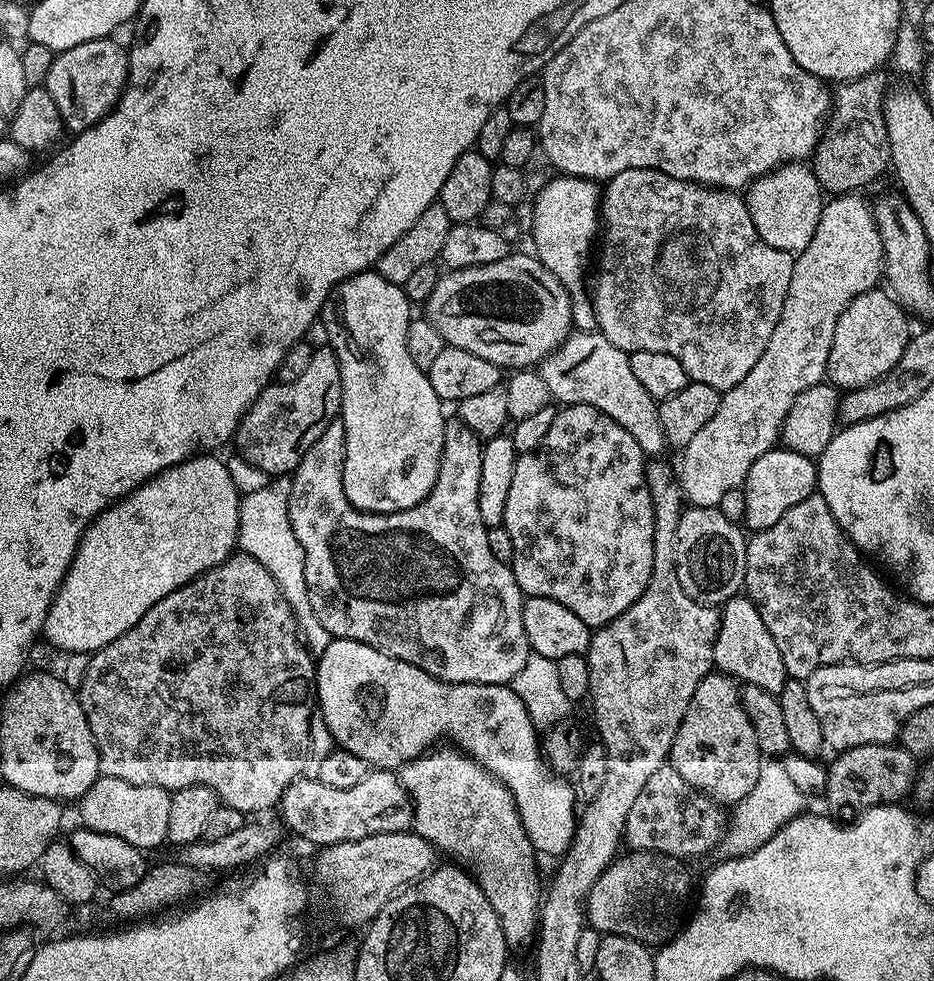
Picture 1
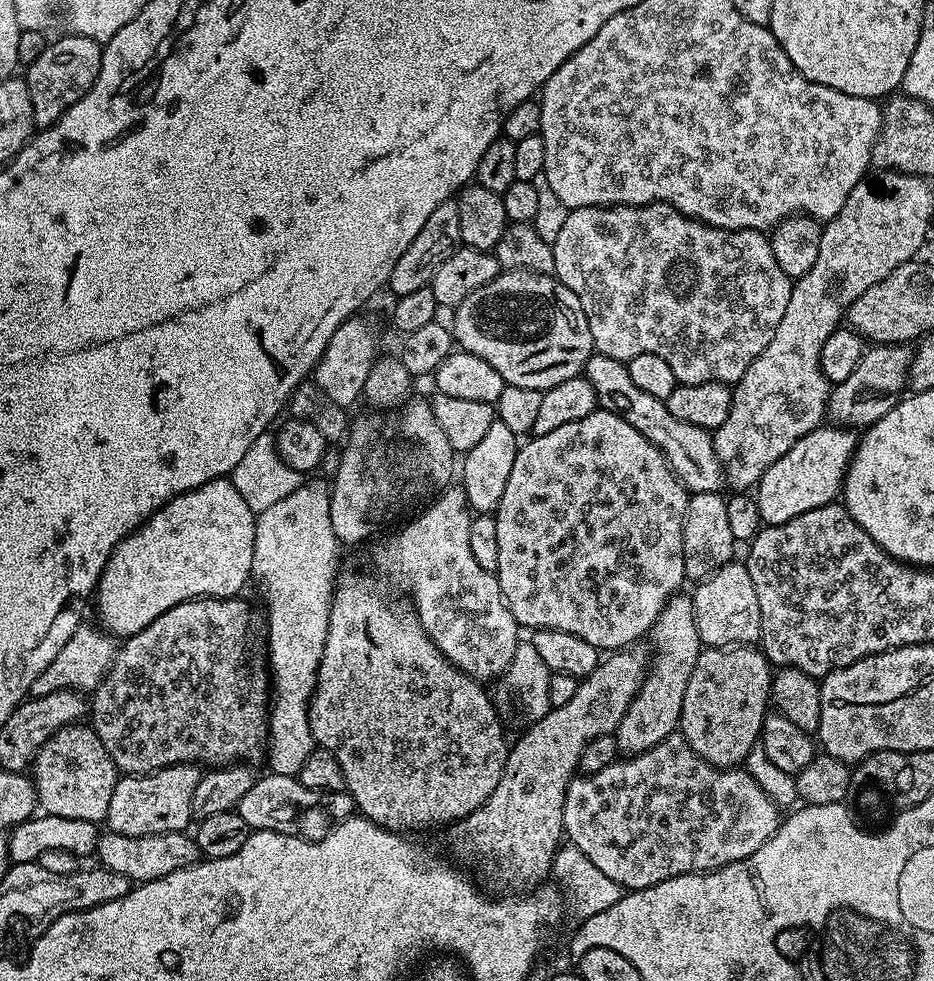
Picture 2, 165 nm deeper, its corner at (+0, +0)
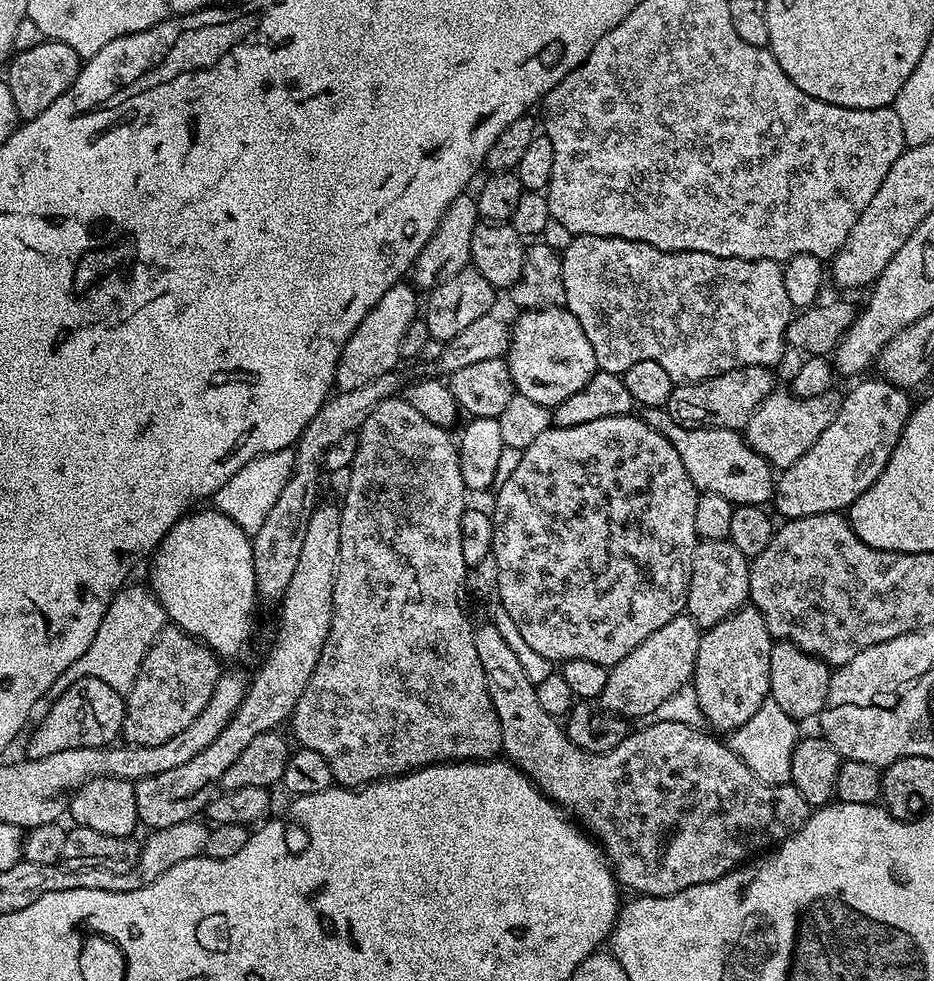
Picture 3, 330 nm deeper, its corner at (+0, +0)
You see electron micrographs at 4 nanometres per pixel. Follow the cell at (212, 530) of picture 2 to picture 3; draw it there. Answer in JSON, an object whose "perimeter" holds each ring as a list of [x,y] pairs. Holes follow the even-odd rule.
{"perimeter":[[[215,507],[200,511],[189,511],[162,538],[150,560],[150,588],[175,627],[195,636],[217,657],[236,656],[252,634],[252,611],[258,605],[252,541]]]}

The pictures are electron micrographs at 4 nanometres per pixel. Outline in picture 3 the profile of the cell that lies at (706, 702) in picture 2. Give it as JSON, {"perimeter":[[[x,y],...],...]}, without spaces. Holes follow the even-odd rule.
{"perimeter":[[[751,606],[739,608],[714,627],[701,631],[698,658],[694,662],[690,683],[696,692],[696,704],[704,716],[704,724],[709,729],[731,734],[758,714],[770,696],[770,650],[773,643],[770,630],[766,630],[766,618]]]}

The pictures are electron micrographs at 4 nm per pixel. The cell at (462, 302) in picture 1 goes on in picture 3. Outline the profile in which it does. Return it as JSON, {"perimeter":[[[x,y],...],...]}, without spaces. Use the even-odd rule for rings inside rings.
{"perimeter":[[[564,307],[533,308],[519,313],[520,317],[510,324],[510,343],[508,346],[508,369],[512,375],[513,389],[519,395],[530,398],[542,406],[553,409],[557,404],[566,402],[570,394],[582,390],[586,382],[598,371],[595,364],[594,349],[586,338],[586,333],[579,325],[574,314]]]}

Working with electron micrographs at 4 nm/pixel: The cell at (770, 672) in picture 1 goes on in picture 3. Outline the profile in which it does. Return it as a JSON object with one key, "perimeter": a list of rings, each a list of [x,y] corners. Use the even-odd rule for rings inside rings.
{"perimeter":[[[729,539],[700,540],[697,543],[690,566],[686,605],[686,614],[695,622],[697,628],[712,628],[749,603],[749,567],[749,557],[744,556],[742,550],[738,550],[738,546],[734,546]]]}

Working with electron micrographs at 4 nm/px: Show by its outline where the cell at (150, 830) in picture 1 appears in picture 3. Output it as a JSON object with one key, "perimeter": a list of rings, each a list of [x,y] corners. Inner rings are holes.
{"perimeter":[[[317,503],[315,510],[310,514],[310,522],[306,526],[306,539],[302,542],[302,554],[298,558],[298,570],[290,577],[290,586],[284,591],[279,601],[280,629],[276,632],[276,641],[264,660],[264,665],[257,670],[256,676],[251,677],[248,693],[244,695],[242,706],[238,708],[238,714],[230,718],[230,726],[202,750],[202,754],[196,755],[191,762],[177,766],[174,770],[165,770],[163,774],[154,774],[150,778],[142,778],[135,781],[134,802],[138,802],[138,821],[145,824],[145,829],[155,830],[162,826],[174,826],[174,822],[186,822],[197,815],[196,812],[205,807],[210,799],[210,793],[219,785],[222,774],[230,770],[230,766],[258,738],[258,734],[266,734],[281,727],[280,723],[291,717],[292,711],[298,706],[298,698],[306,690],[310,682],[310,674],[314,674],[314,666],[318,666],[318,658],[322,654],[322,646],[326,646],[330,634],[330,622],[332,621],[332,591],[334,590],[334,578],[336,577],[336,559],[340,549],[340,509],[334,503]]]}

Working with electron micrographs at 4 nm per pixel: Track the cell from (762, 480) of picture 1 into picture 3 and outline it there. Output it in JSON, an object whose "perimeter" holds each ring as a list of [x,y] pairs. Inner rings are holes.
{"perimeter":[[[861,379],[856,382],[861,384],[854,385],[846,392],[837,417],[822,431],[818,442],[814,442],[814,446],[810,446],[810,450],[806,450],[806,454],[802,454],[798,462],[779,473],[774,484],[774,505],[776,504],[784,520],[797,520],[814,514],[847,510],[862,493],[870,490],[870,486],[874,486],[878,474],[886,470],[886,462],[890,462],[890,454],[894,446],[898,446],[902,430],[912,413],[914,400],[908,397],[911,395],[905,389],[891,384],[889,380],[875,379]]]}

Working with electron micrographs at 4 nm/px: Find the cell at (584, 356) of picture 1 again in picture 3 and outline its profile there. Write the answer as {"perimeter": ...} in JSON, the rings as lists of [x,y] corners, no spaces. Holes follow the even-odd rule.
{"perimeter":[[[667,407],[643,409],[642,419],[651,428],[658,430],[658,434],[662,434],[662,438],[666,438],[670,442],[670,446],[674,446],[674,450],[678,450],[678,458],[682,458],[682,466],[686,466],[686,474],[690,474],[690,482],[694,482],[697,493],[718,494],[734,506],[737,504],[759,504],[764,506],[773,499],[774,469],[772,465],[768,463],[766,458],[762,458],[762,454],[758,454],[749,446],[747,439],[737,429],[690,428],[687,424],[678,423],[669,414]]]}

